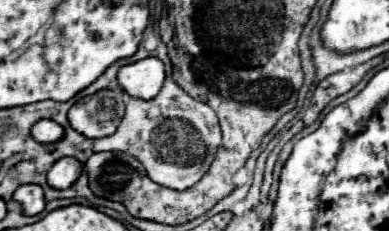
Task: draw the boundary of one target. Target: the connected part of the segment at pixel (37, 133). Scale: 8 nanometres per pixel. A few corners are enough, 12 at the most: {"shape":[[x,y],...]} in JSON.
{"shape":[[39,120],[31,136],[41,144],[63,138],[63,128],[53,120]]}

